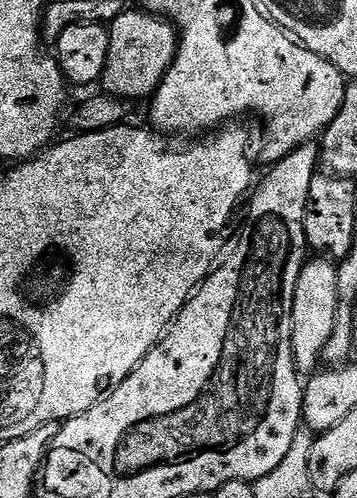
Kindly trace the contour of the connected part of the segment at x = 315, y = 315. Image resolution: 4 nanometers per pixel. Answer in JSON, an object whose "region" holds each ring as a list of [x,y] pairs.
{"region":[[[315,255],[304,260],[303,270],[297,279],[297,291],[293,291],[293,315],[291,316],[291,346],[295,368],[300,374],[311,375],[320,368],[323,352],[335,330],[339,318],[339,271],[334,260]]]}

